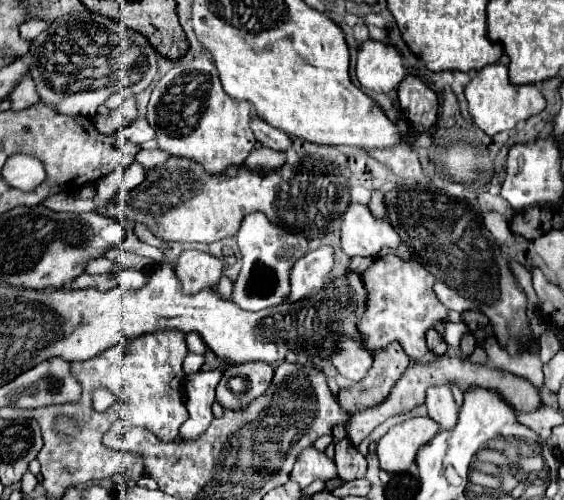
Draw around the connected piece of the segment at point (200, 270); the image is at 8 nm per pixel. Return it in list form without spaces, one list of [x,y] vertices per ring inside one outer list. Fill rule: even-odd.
[[[186,250],[174,264],[174,274],[184,294],[196,294],[198,290],[214,288],[218,284],[222,276],[222,266],[222,260],[212,254]]]

